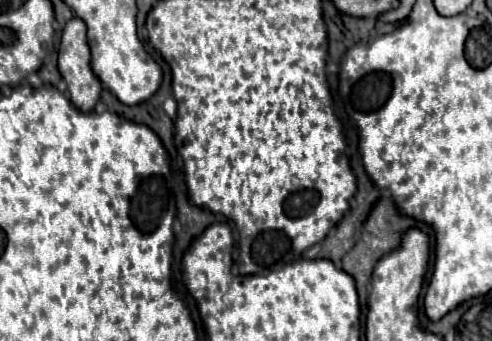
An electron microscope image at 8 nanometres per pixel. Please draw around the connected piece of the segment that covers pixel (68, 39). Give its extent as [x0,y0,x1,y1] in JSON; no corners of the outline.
[58,17,102,113]

